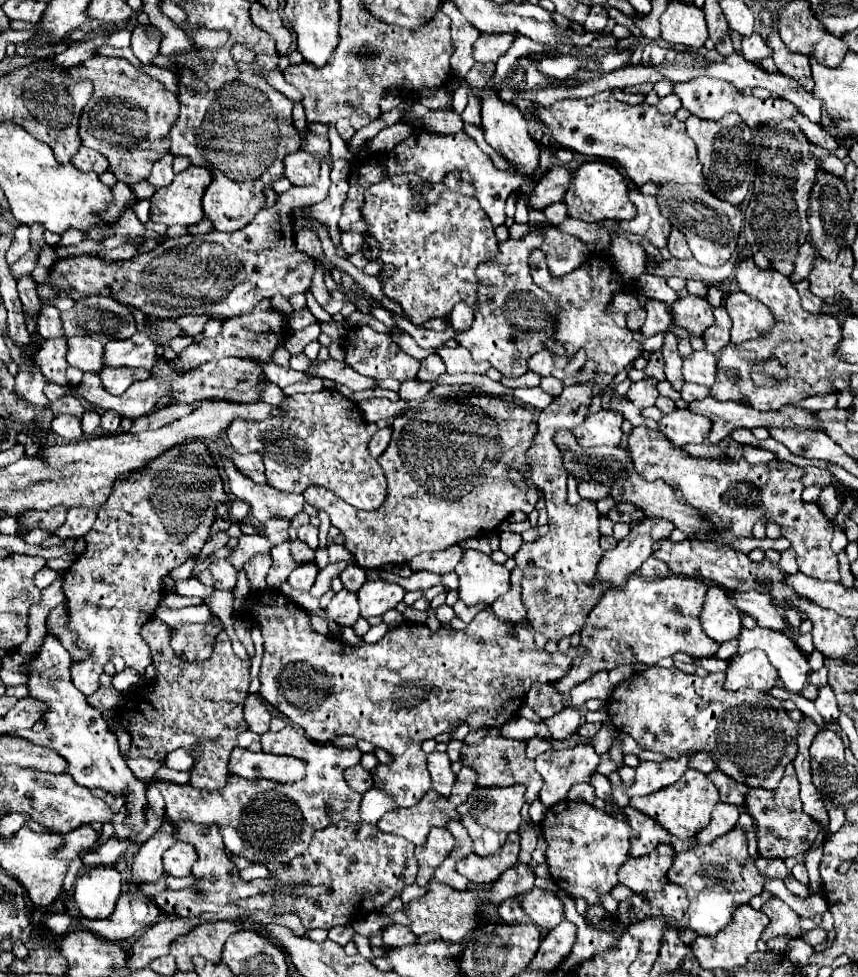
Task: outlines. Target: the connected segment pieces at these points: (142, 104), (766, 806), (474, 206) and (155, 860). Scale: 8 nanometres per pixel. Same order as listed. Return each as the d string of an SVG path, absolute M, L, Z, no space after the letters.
M102 54L90 58L84 62L84 66L72 68L70 76L77 82L94 82L94 96L86 104L86 110L82 114L84 122L80 122L80 130L106 132L80 134L82 140L88 140L88 144L84 146L92 146L92 150L104 154L110 162L108 170L120 182L134 184L146 180L152 170L152 164L164 154L168 154L168 132L172 128L172 120L178 118L178 112L174 112L174 116L172 112L168 112L168 106L172 106L172 92L158 84L154 78L134 68L126 58L112 58Z
M784 776L780 786L772 790L762 790L762 788L752 788L746 796L744 810L758 822L758 852L766 858L778 856L778 858L788 858L788 856L798 856L808 852L812 842L818 836L818 824L802 812L802 802L798 796L798 780L796 776Z
M400 174L370 186L362 214L370 226L368 234L380 242L384 294L404 308L414 326L420 326L430 318L448 316L458 302L476 306L478 280L474 272L478 264L498 254L498 240L476 198L462 192L436 194L410 184L412 174Z
M166 822L134 856L132 876L128 880L130 890L136 888L136 882L156 882L156 878L160 878L160 874L164 874L162 854L164 854L164 850L168 850L168 846L174 846L174 844L176 844L174 824Z

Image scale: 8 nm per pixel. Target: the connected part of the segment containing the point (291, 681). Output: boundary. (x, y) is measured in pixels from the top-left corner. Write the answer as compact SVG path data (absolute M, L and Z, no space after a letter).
M266 588L264 594L248 596L248 604L244 604L244 608L242 608L240 612L242 612L244 618L248 618L248 620L252 620L254 624L258 624L258 628L260 628L260 632L262 632L262 638L264 638L262 668L260 668L260 674L258 674L260 684L262 684L262 686L260 686L260 692L258 692L260 698L262 698L264 702L272 704L278 712L282 712L286 718L290 718L296 726L300 726L314 742L326 744L326 742L330 742L334 736L348 734L348 736L354 736L354 738L360 738L360 740L368 740L368 742L372 742L374 746L384 748L384 750L392 756L392 762L389 764L380 763L376 767L375 772L372 773L372 778L374 778L374 782L376 782L376 788L380 788L380 790L384 790L386 794L390 794L390 796L396 800L396 804L398 804L400 808L414 806L414 804L430 790L430 786L432 786L432 784L430 784L430 774L428 774L428 770L426 770L426 754L424 754L422 748L420 748L422 742L424 742L426 738L430 738L430 736L438 736L440 732L452 732L454 728L458 728L458 726L462 726L462 724L468 724L470 730L486 730L486 732L488 732L486 738L484 738L484 742L474 742L474 746L464 746L464 750L462 750L462 754L460 754L462 764L478 772L478 786L510 786L510 784L524 784L524 786L528 786L528 788L526 788L526 802L532 804L532 800L538 798L540 788L542 788L542 778L540 778L540 774L534 770L534 760L530 760L530 758L526 756L526 742L524 742L524 740L508 740L508 738L502 738L502 736L500 736L500 730L502 730L504 724L508 724L508 722L518 714L518 710L520 710L520 706L524 704L524 696L526 696L526 692L530 690L530 686L532 686L534 682L556 682L558 678L562 678L562 676L570 670L574 658L576 658L578 654L584 654L584 648L582 648L582 646L570 646L568 652L558 652L558 650L556 650L556 652L550 654L550 652L546 652L544 648L538 648L538 646L534 644L534 636L532 636L530 630L526 630L526 628L522 628L522 626L510 626L508 622L502 622L500 618L496 618L490 610L482 610L482 612L476 614L476 618L468 624L466 630L446 630L446 626L442 626L442 628L438 628L436 632L432 632L426 624L416 624L416 622L408 622L408 624L406 624L406 622L404 622L404 624L400 624L400 626L396 626L396 628L390 628L390 630L386 632L386 636L384 636L380 642L376 642L376 644L362 644L362 646L358 646L358 648L352 648L352 646L340 644L340 640L330 640L328 636L318 634L318 632L312 628L310 616L308 616L306 610L302 610L300 606L296 606L296 604L294 604L290 598L286 598L284 594L280 594L280 592L276 592L276 590L270 590L270 588Z

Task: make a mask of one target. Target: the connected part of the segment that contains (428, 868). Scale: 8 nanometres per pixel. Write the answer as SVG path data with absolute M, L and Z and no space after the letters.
M446 828L430 830L426 842L422 846L416 846L414 850L416 860L420 864L416 878L418 886L426 886L432 880L434 870L444 862L444 858L448 858L452 848L454 848L454 838Z

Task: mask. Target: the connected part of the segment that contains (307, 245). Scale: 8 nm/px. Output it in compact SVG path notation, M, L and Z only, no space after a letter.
M302 228L298 232L298 240L296 240L296 246L300 252L306 252L308 256L312 258L320 258L322 256L322 246L320 246L320 240L316 236L314 230L310 228Z

